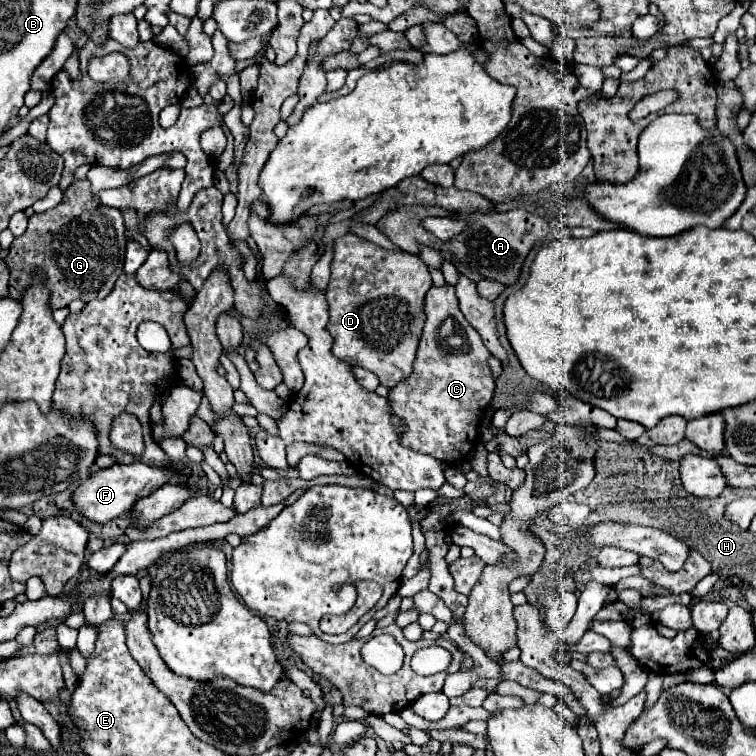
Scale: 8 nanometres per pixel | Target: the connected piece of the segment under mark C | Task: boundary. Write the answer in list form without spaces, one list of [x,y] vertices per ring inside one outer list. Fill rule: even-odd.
[[[432,287],[426,295],[426,325],[414,371],[388,393],[390,413],[402,421],[400,445],[446,463],[458,455],[468,457],[480,439],[480,419],[494,395],[488,357],[480,335],[458,307],[454,287]]]

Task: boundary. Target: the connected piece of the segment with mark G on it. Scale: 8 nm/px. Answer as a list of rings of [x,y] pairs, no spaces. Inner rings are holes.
[[[88,179],[74,181],[54,209],[32,215],[28,219],[26,233],[12,241],[8,255],[4,257],[10,269],[8,285],[24,293],[30,283],[30,271],[34,267],[42,267],[44,261],[46,285],[52,293],[52,309],[68,307],[74,299],[82,299],[86,303],[92,299],[104,299],[122,275],[124,247],[124,219],[120,211],[100,205],[90,193]]]

